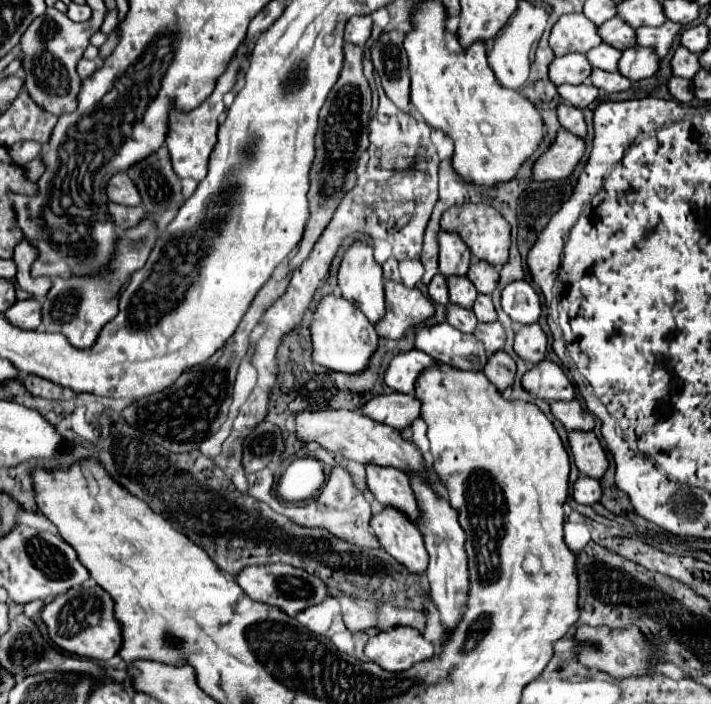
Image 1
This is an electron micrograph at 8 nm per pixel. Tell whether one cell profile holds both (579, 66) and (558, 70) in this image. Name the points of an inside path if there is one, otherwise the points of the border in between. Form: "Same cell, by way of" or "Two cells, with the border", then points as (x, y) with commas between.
Same cell, by way of (572, 62)

